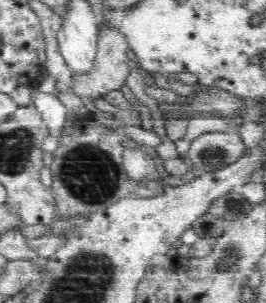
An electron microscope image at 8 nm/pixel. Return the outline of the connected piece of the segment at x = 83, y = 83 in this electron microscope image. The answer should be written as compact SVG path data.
M101 23L98 26L96 44L95 60L92 62L91 69L88 70L87 74L75 74L83 75L83 78L75 78L75 82L79 80L77 82L79 86L73 86L73 90L75 90L73 93L77 96L83 96L83 98L101 98L101 94L119 90L132 71L133 65L129 58L131 47L128 46L127 39L124 38L123 34L116 32L116 30L110 30L108 26Z

